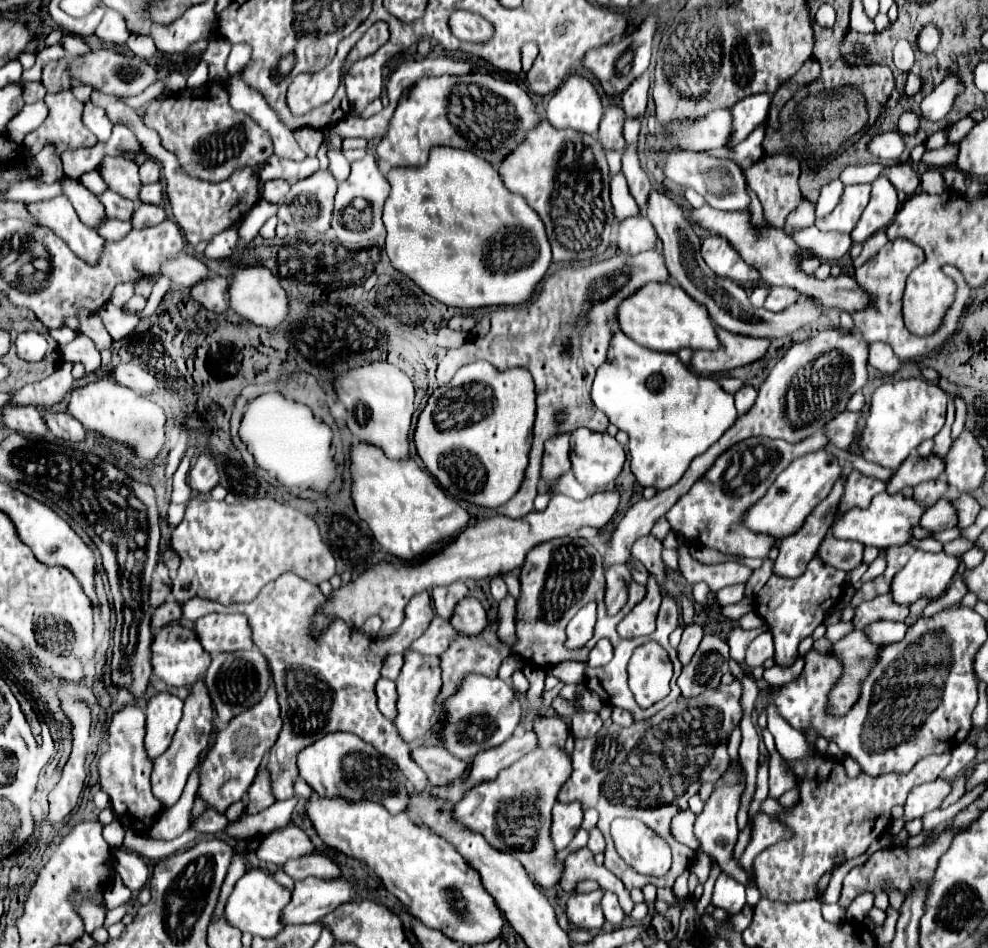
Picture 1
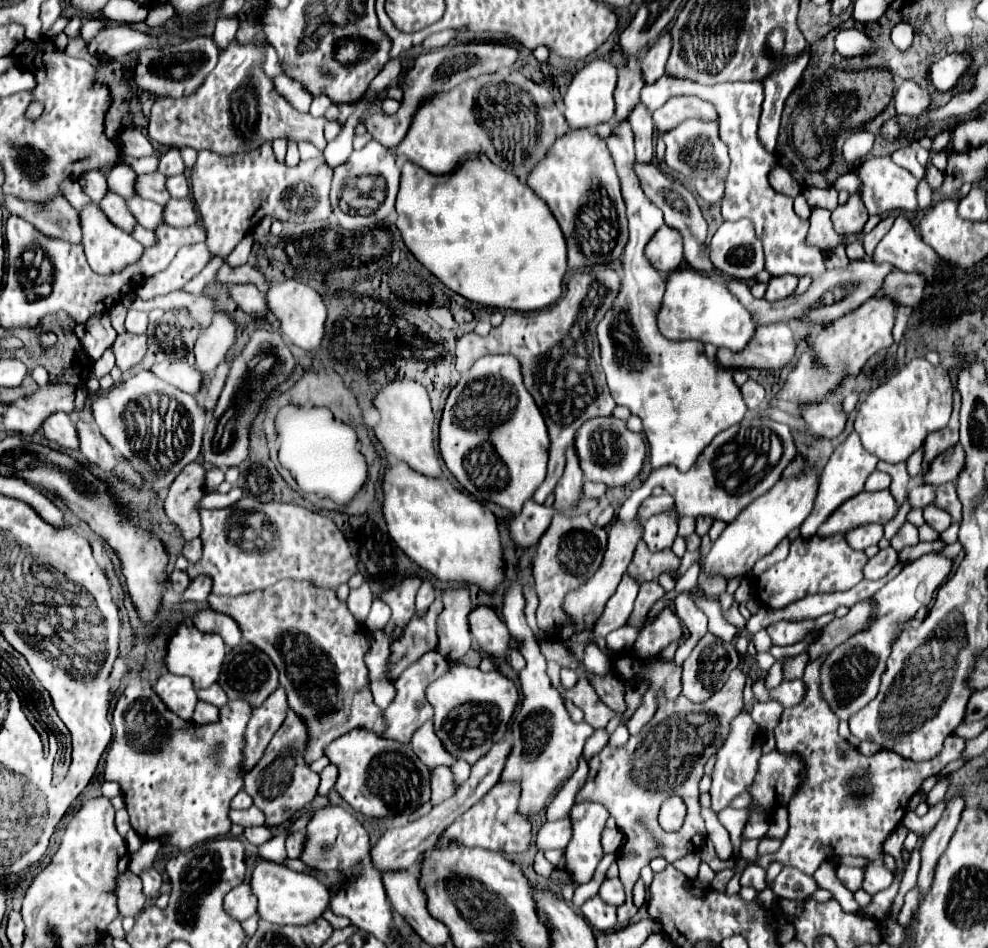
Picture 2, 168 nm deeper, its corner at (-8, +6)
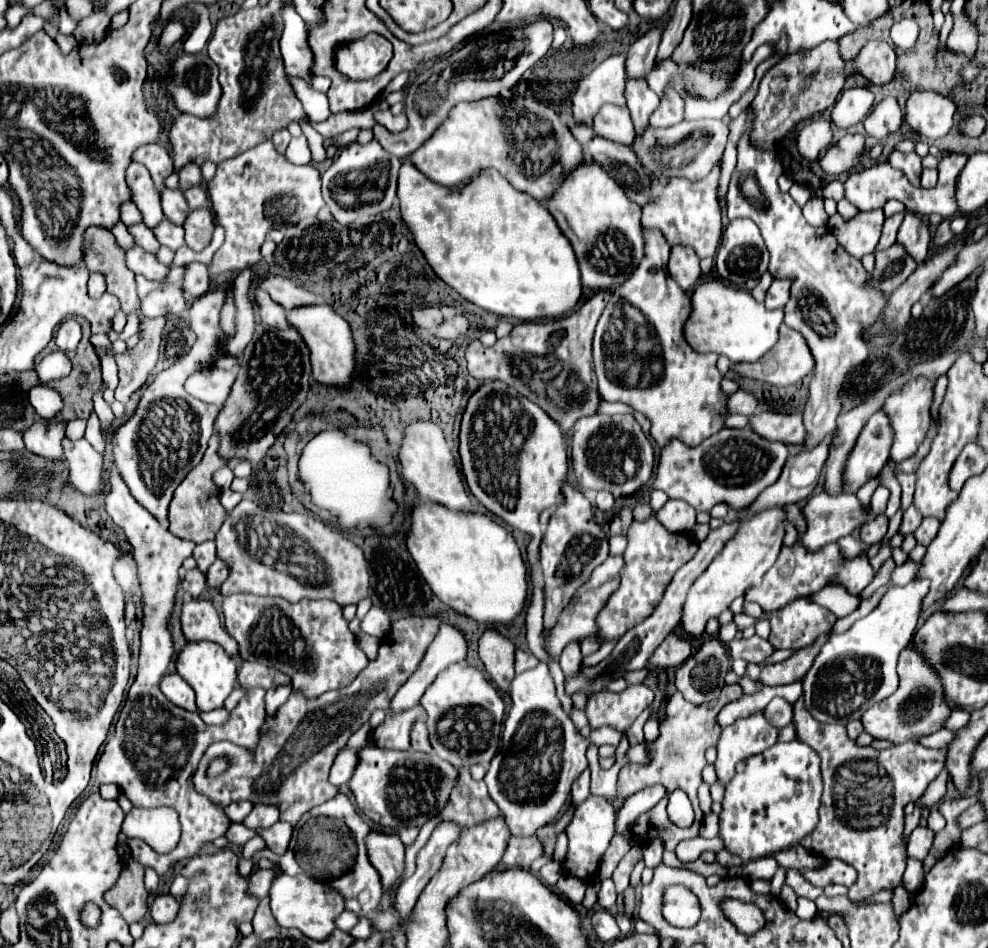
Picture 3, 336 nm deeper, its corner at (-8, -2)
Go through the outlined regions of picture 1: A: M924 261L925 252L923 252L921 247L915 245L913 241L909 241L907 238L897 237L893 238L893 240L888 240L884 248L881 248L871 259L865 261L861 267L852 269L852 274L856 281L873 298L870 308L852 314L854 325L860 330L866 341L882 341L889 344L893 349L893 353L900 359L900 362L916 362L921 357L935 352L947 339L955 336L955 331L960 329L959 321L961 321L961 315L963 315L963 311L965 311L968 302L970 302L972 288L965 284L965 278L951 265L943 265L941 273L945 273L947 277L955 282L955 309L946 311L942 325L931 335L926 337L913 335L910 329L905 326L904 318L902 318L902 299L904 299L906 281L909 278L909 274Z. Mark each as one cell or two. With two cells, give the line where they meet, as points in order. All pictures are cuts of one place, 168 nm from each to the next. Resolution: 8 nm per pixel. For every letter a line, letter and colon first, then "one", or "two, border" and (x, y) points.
A: one

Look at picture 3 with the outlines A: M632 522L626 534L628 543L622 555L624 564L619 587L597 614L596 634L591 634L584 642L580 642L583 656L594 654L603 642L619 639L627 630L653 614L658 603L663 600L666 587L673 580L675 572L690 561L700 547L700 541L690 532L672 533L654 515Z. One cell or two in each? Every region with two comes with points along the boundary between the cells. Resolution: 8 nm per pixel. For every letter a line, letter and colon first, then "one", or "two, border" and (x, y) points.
A: one

